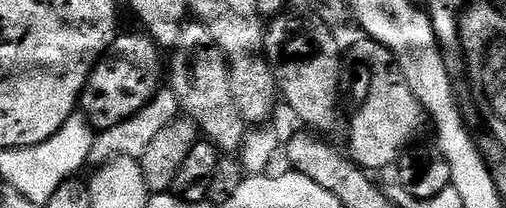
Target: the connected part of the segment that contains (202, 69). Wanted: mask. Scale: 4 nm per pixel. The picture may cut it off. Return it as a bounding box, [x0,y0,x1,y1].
[170,20,246,156]

